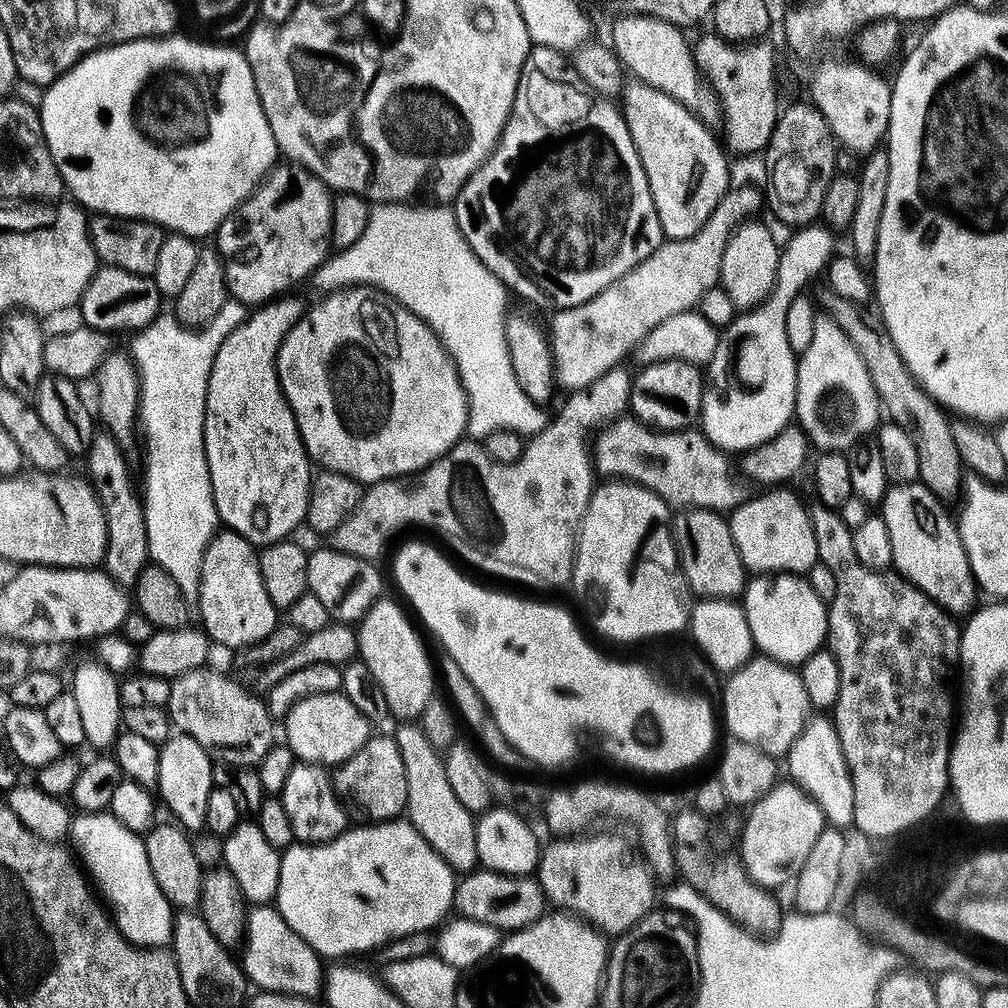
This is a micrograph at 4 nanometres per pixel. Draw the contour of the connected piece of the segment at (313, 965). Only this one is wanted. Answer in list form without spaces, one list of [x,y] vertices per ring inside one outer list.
[[[258,904],[248,909],[248,924],[242,941],[242,967],[249,981],[266,992],[289,992],[295,996],[319,997],[326,971],[321,957],[276,911],[272,904]]]

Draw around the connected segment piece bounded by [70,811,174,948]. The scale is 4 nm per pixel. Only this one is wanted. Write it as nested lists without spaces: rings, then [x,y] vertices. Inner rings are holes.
[[[103,811],[77,815],[72,822],[70,840],[76,843],[75,855],[98,889],[103,903],[110,909],[118,931],[139,948],[165,947],[172,938],[174,909],[166,894],[158,890],[154,874],[150,874],[143,839],[137,833],[126,830],[118,818]]]

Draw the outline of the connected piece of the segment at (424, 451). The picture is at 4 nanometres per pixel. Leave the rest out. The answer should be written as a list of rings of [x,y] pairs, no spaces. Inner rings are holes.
[[[357,286],[342,288],[338,292],[329,292],[321,304],[305,311],[304,317],[286,334],[276,355],[276,373],[280,379],[280,388],[284,391],[286,402],[296,419],[304,448],[309,461],[315,462],[321,469],[329,472],[341,472],[361,482],[390,480],[397,476],[411,476],[424,468],[429,468],[435,460],[448,455],[448,451],[460,443],[468,426],[468,396],[456,373],[456,363],[442,346],[440,338],[430,330],[426,322],[419,320],[410,310],[403,308],[397,300],[379,292],[377,288]]]

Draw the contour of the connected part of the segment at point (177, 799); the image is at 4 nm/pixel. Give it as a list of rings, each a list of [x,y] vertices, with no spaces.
[[[183,734],[169,736],[166,743],[159,745],[159,750],[158,782],[154,786],[155,791],[163,807],[165,804],[172,811],[171,819],[181,828],[195,834],[204,828],[206,822],[206,802],[214,786],[214,761],[206,749],[198,746],[198,742],[194,742],[194,738]]]

